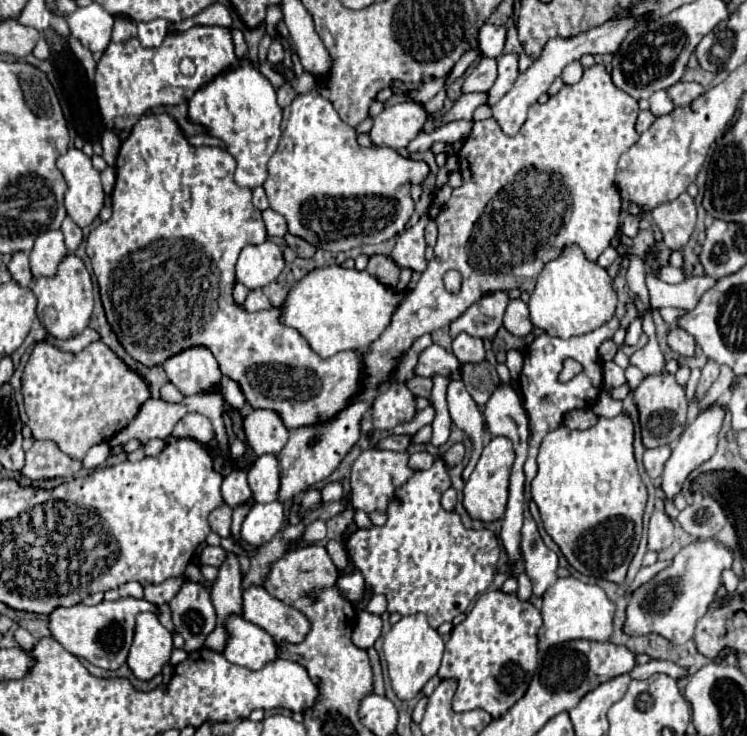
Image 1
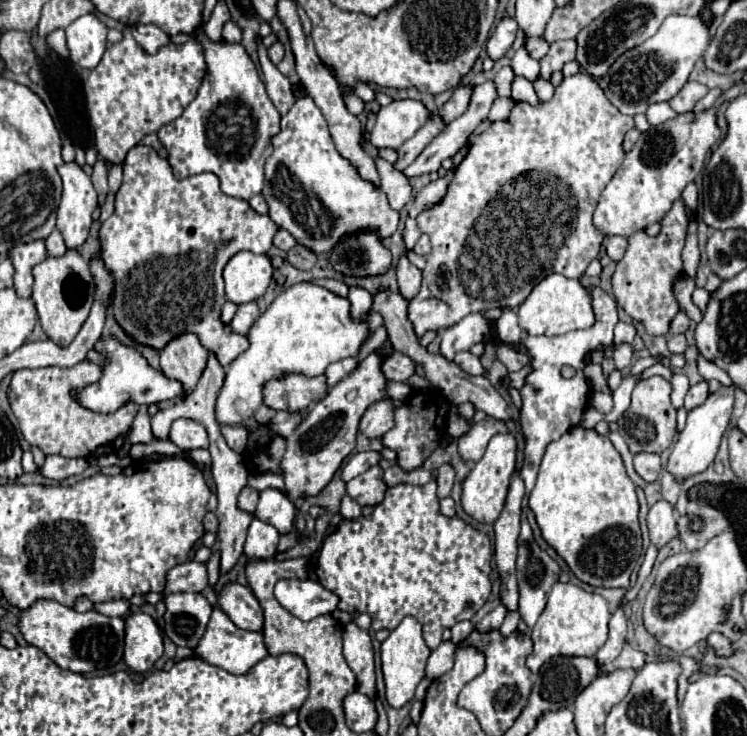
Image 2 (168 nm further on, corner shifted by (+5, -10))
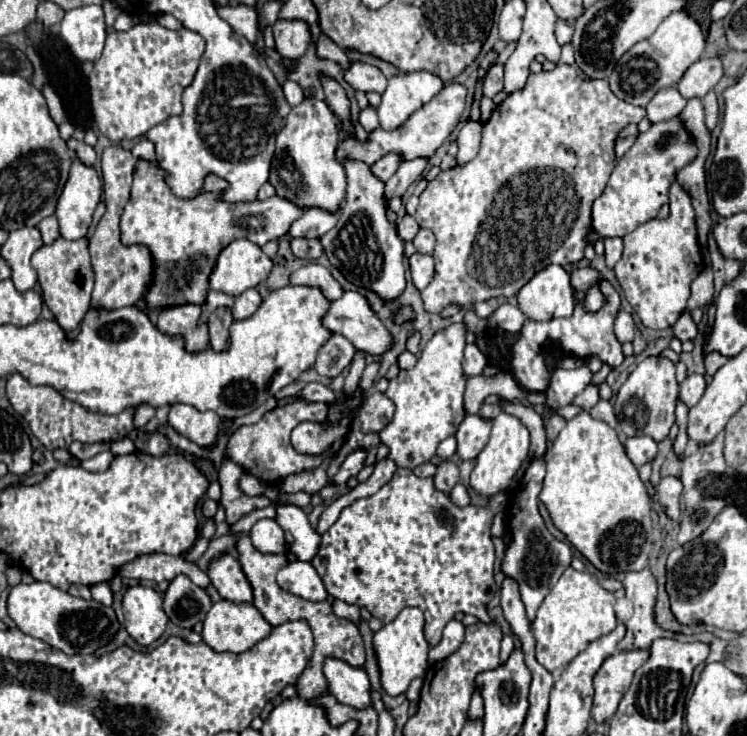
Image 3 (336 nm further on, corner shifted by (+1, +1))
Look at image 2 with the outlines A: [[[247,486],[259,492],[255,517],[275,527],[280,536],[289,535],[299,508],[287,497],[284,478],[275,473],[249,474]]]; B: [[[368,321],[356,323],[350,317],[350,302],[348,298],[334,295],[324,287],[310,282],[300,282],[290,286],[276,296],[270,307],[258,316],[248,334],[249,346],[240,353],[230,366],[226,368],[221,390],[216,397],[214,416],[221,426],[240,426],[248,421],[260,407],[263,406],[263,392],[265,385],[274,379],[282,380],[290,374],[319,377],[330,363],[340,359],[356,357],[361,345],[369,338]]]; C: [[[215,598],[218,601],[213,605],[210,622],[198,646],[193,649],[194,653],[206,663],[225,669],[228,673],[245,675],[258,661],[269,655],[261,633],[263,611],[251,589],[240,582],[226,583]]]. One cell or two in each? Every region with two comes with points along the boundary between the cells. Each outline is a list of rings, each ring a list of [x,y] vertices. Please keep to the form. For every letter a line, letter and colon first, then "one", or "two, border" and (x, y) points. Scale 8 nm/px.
A: two, border (259, 492), (264, 488), (275, 488), (286, 494)
B: one
C: two, border (215, 604), (241, 628), (258, 630), (260, 632)

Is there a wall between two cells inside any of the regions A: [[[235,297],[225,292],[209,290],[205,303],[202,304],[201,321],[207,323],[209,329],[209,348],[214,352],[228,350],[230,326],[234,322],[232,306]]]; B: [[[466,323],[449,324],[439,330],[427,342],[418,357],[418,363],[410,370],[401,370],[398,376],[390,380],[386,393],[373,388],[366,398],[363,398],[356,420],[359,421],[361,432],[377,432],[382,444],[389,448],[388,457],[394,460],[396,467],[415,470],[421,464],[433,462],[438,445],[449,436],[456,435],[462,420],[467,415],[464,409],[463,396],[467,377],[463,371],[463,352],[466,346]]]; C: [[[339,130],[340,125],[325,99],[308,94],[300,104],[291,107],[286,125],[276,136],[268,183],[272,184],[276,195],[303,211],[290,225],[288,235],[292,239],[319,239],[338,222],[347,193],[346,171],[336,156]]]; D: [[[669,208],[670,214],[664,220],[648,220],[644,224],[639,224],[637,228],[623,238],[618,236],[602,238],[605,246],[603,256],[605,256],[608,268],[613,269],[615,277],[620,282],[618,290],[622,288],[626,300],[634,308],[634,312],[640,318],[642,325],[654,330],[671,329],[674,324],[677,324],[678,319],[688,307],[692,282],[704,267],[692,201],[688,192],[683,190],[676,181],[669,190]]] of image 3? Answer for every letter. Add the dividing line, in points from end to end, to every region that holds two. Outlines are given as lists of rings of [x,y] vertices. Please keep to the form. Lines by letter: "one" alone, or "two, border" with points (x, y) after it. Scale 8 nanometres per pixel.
A: two, border (230, 309), (223, 306), (217, 307), (209, 314), (207, 322)
B: two, border (386, 393), (385, 395), (394, 404), (394, 413), (391, 420), (379, 433)
C: two, border (340, 210), (331, 212), (317, 207), (309, 207), (303, 211)
D: two, border (623, 238), (622, 252), (613, 268)

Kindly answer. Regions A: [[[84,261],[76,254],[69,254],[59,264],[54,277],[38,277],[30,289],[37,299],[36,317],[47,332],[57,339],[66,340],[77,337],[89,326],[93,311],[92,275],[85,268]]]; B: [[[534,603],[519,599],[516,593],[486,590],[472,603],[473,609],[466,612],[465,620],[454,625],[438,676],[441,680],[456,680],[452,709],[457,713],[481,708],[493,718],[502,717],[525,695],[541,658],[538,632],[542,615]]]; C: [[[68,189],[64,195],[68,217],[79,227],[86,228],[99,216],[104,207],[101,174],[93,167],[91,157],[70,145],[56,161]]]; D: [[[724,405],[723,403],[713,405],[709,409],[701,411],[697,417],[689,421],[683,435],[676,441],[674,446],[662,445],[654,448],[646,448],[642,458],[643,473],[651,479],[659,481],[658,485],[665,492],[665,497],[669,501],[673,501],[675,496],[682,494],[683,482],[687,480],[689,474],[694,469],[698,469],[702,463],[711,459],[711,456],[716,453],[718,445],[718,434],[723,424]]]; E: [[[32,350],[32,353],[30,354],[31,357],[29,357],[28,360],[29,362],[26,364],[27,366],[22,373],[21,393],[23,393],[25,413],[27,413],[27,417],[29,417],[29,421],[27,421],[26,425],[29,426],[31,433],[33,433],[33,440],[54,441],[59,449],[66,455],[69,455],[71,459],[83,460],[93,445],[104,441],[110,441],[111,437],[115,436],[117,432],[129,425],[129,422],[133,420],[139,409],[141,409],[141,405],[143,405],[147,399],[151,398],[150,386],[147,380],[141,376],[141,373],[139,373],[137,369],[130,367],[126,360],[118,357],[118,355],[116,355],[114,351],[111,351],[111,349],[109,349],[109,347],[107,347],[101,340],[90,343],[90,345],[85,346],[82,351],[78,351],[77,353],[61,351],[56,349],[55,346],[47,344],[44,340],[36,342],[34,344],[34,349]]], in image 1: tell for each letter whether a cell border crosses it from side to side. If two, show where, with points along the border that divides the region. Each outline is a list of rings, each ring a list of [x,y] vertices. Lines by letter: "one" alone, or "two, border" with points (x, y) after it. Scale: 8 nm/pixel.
A: one
B: one
C: one
D: two, border (672, 446), (670, 455), (664, 463), (663, 470), (658, 478), (659, 480)
E: one

